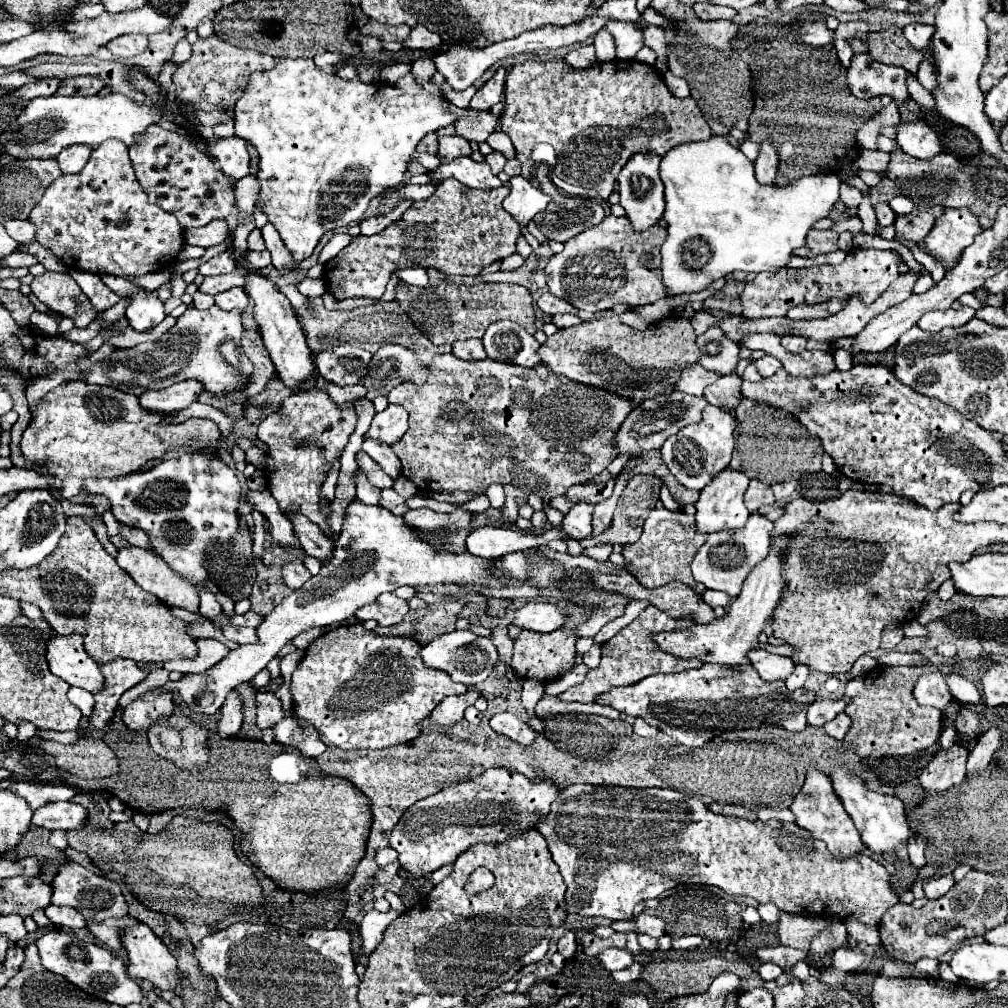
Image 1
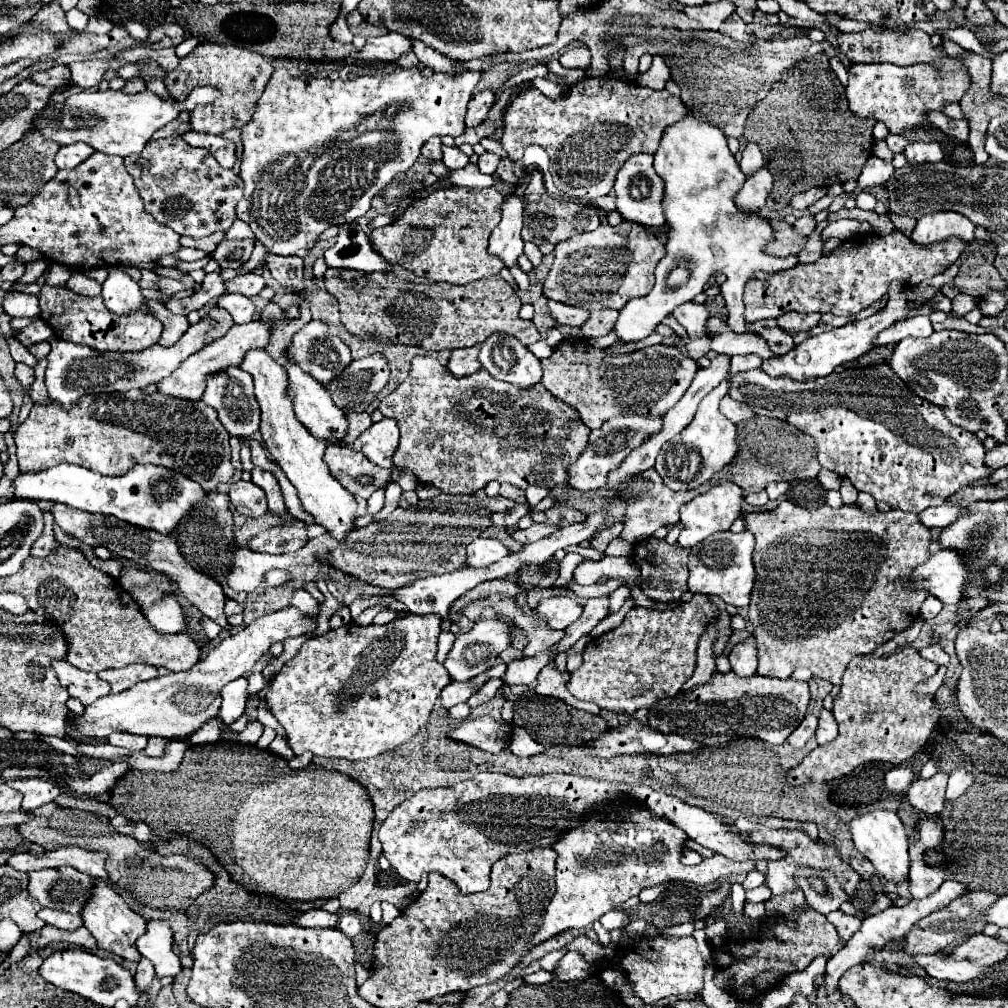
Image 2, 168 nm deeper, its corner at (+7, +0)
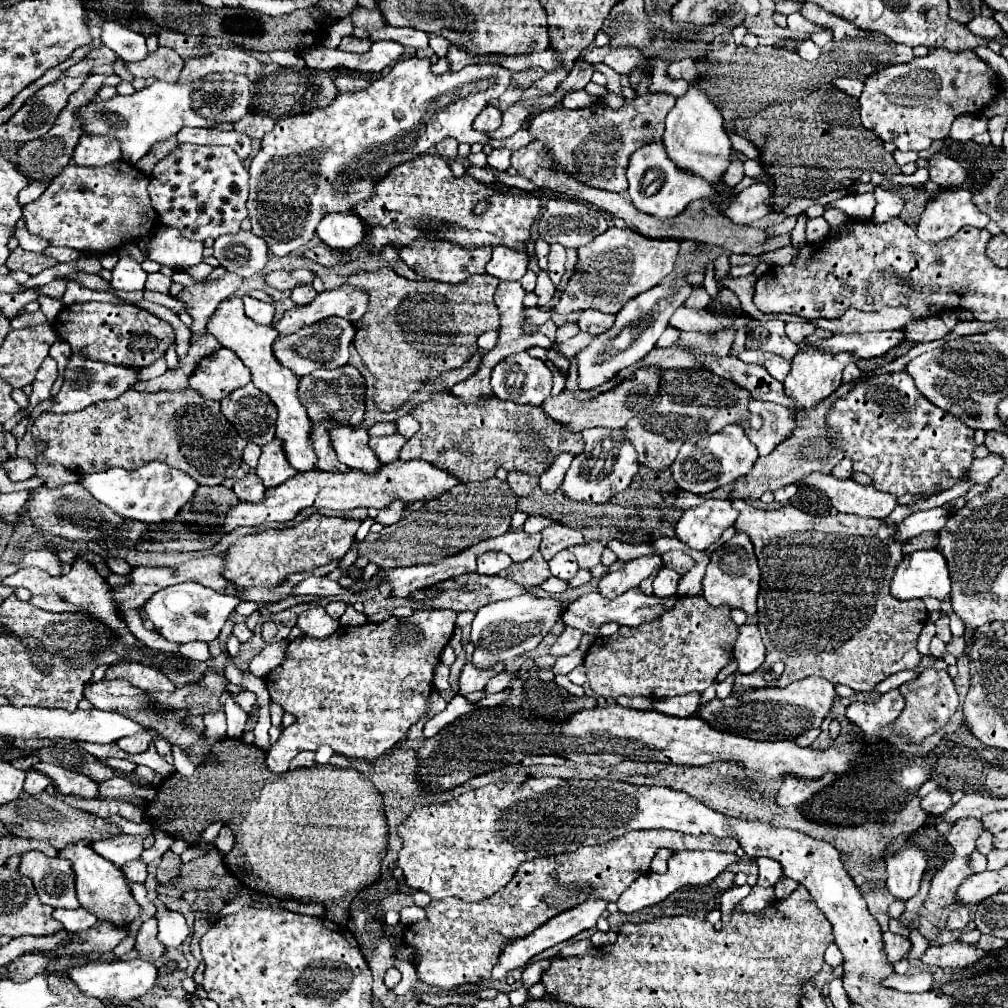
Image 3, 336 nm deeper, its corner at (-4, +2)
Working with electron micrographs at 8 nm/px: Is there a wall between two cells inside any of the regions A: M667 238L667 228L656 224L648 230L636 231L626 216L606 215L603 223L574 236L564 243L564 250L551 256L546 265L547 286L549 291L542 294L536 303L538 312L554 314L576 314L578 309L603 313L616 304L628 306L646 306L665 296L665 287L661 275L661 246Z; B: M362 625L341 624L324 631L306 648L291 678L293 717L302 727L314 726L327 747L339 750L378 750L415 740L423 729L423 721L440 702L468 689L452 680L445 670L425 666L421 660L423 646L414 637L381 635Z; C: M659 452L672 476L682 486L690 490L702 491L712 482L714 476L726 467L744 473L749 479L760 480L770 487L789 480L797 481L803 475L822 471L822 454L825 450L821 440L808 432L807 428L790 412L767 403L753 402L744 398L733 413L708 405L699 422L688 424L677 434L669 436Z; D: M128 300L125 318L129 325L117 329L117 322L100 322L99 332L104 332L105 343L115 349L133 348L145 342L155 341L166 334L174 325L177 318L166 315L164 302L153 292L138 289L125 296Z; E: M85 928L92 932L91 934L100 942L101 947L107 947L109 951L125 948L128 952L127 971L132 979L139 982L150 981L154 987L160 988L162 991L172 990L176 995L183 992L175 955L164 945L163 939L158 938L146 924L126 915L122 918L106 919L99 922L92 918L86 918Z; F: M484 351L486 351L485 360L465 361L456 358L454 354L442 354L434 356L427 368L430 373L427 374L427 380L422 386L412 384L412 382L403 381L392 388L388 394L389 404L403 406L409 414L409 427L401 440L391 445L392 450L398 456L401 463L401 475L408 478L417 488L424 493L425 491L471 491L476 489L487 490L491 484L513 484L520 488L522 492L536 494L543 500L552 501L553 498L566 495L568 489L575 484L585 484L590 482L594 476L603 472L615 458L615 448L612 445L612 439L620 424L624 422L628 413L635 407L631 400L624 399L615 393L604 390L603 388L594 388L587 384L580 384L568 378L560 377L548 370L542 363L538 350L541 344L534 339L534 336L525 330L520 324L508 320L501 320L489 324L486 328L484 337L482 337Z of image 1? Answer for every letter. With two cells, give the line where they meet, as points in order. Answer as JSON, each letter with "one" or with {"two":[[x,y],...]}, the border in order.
{"A":{"two":[[549,292],[561,299],[565,299],[577,309]]},"B":"one","C":{"two":[[733,413],[732,415],[735,419],[734,448],[727,466]]},"D":{"two":[[167,315],[156,325],[145,331],[137,331],[128,325]]},"E":{"two":[[137,922],[130,926],[124,926],[119,931],[123,947]]},"F":{"two":[[487,357],[526,367],[541,363]]}}

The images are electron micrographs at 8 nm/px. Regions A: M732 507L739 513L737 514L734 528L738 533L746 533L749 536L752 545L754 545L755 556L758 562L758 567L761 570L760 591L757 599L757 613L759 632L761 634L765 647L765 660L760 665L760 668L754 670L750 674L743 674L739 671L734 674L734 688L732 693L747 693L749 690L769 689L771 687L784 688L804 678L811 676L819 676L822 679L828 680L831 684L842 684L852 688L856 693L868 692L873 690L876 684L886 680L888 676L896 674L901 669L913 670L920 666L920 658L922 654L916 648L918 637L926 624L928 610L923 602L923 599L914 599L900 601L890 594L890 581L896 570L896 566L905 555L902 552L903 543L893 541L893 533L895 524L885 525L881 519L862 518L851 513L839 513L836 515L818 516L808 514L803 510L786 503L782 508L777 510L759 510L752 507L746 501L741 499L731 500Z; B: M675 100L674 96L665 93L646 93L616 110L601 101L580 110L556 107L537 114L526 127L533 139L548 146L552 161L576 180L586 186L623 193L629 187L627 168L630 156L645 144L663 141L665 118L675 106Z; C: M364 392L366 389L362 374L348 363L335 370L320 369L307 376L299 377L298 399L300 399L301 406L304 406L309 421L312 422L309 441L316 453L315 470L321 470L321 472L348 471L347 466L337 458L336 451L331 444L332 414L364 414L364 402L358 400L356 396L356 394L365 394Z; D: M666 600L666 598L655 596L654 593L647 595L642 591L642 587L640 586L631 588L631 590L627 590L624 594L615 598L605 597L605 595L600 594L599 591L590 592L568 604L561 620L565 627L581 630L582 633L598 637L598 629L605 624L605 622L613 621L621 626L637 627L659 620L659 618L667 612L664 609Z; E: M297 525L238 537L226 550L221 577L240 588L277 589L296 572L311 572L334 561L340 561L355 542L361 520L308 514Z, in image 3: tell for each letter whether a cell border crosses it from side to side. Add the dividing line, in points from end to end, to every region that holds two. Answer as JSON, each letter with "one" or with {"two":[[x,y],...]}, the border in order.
{"A":"one","B":"one","C":"one","D":"one","E":"one"}

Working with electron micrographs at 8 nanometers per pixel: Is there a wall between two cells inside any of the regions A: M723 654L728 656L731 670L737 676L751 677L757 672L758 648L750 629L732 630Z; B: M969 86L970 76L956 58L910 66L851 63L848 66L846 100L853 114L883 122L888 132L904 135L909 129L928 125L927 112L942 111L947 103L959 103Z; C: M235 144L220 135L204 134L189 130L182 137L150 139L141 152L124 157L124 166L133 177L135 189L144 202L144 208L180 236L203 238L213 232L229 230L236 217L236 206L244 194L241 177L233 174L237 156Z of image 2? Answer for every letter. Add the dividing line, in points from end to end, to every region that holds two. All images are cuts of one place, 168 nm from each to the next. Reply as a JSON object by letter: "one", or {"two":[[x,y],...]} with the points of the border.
{"A":{"two":[[753,637],[751,636],[740,641],[728,655]]},"B":"one","C":{"two":[[182,137],[190,145],[204,147],[225,168],[230,169]]}}

